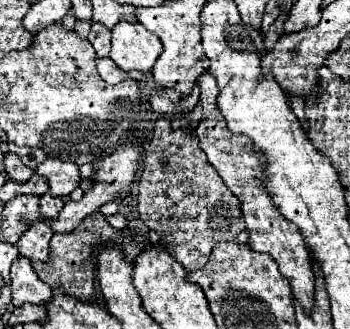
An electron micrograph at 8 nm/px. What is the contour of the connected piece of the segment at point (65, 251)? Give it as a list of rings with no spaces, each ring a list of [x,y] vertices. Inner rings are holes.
[[[93,212],[89,214],[81,226],[77,230],[73,230],[73,234],[55,234],[51,238],[51,258],[49,262],[33,262],[33,268],[37,272],[37,276],[51,286],[53,290],[61,290],[67,296],[73,296],[77,300],[83,302],[95,302],[95,272],[97,272],[97,254],[99,250],[107,248],[107,246],[117,246],[121,244],[127,236],[135,236],[133,228],[123,228],[123,230],[115,230],[113,226],[109,226],[109,222],[105,220],[103,214]]]

